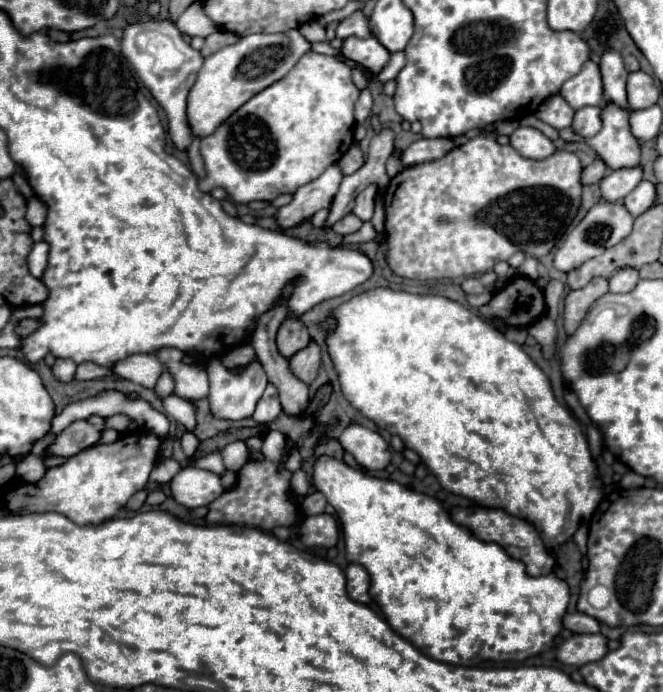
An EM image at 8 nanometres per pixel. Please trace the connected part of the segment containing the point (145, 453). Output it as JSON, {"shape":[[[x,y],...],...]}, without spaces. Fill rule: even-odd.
{"shape":[[[148,432],[142,436],[122,436],[112,444],[82,450],[66,464],[48,468],[38,484],[20,484],[8,490],[4,494],[6,506],[14,514],[26,514],[28,510],[56,510],[80,524],[104,522],[116,516],[130,496],[146,486],[158,458],[158,448],[160,440]]]}

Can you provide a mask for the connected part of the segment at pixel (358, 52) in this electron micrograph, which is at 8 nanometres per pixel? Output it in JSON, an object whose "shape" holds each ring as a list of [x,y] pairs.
{"shape":[[[374,36],[344,40],[342,54],[346,58],[356,60],[358,64],[366,66],[372,74],[378,74],[390,60],[390,52]]]}

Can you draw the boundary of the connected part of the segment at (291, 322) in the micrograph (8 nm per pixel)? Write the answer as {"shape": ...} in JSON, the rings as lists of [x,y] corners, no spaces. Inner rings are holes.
{"shape":[[[286,318],[278,330],[276,336],[276,344],[278,344],[278,352],[290,360],[296,352],[300,352],[302,348],[306,348],[310,342],[310,334],[308,328],[296,320],[296,318]]]}

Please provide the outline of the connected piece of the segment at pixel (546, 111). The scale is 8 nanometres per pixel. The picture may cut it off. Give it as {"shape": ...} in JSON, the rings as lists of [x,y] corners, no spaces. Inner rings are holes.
{"shape":[[[556,94],[552,98],[548,98],[536,112],[536,118],[550,124],[556,130],[564,130],[572,126],[572,118],[574,118],[574,110],[568,106],[568,102]]]}

